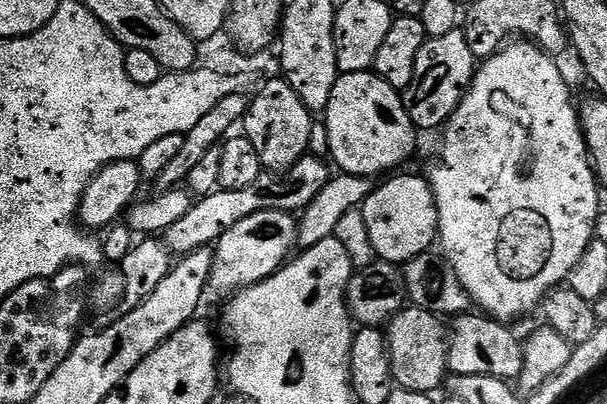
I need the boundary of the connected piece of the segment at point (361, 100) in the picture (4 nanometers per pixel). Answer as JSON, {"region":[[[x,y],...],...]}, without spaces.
{"region":[[[372,70],[338,75],[323,121],[329,139],[328,155],[344,174],[377,178],[380,172],[392,173],[400,169],[397,167],[412,154],[419,137],[405,108],[402,93]]]}

